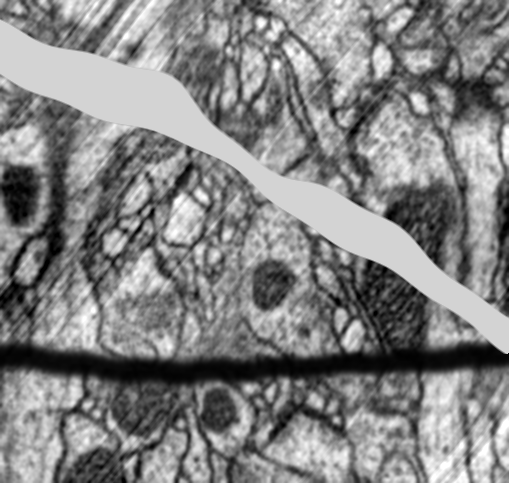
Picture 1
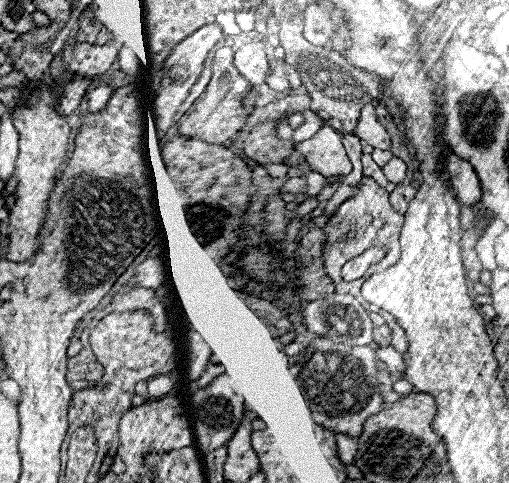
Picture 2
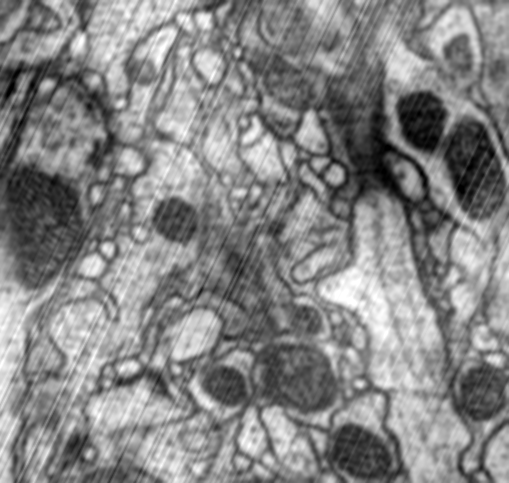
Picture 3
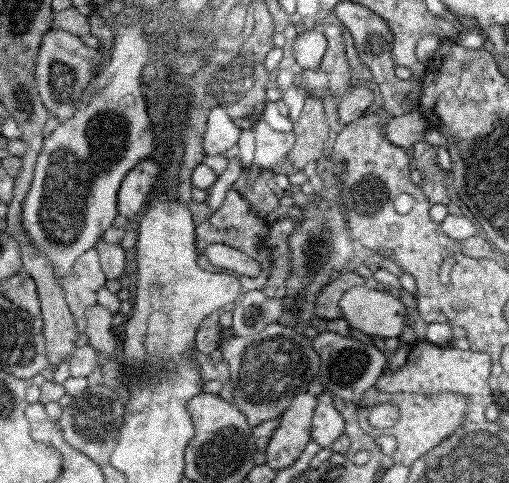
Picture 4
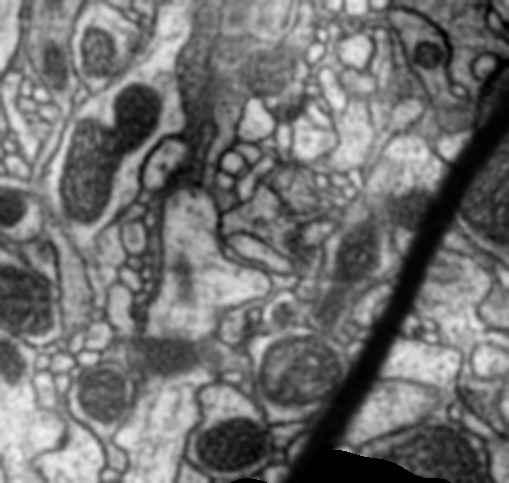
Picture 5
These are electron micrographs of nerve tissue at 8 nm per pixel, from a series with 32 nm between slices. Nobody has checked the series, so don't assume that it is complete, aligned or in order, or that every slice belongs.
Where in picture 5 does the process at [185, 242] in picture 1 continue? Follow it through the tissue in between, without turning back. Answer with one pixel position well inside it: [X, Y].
[311, 142]

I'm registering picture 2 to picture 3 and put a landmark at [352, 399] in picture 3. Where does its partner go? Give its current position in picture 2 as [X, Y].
[391, 401]

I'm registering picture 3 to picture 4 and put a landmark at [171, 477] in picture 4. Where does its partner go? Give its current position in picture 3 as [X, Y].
[415, 465]

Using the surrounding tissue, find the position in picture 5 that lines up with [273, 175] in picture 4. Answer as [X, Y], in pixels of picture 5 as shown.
[312, 174]

